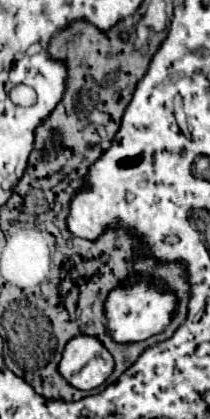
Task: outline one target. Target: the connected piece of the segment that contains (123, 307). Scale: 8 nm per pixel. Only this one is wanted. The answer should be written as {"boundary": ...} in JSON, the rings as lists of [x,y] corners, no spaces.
{"boundary":[[[134,276],[128,280],[130,284],[120,284],[110,292],[106,298],[106,326],[108,332],[116,342],[128,344],[128,342],[140,342],[146,340],[152,334],[162,332],[172,316],[172,310],[176,306],[176,298],[172,292],[158,292],[154,284],[142,280],[140,276]]]}

